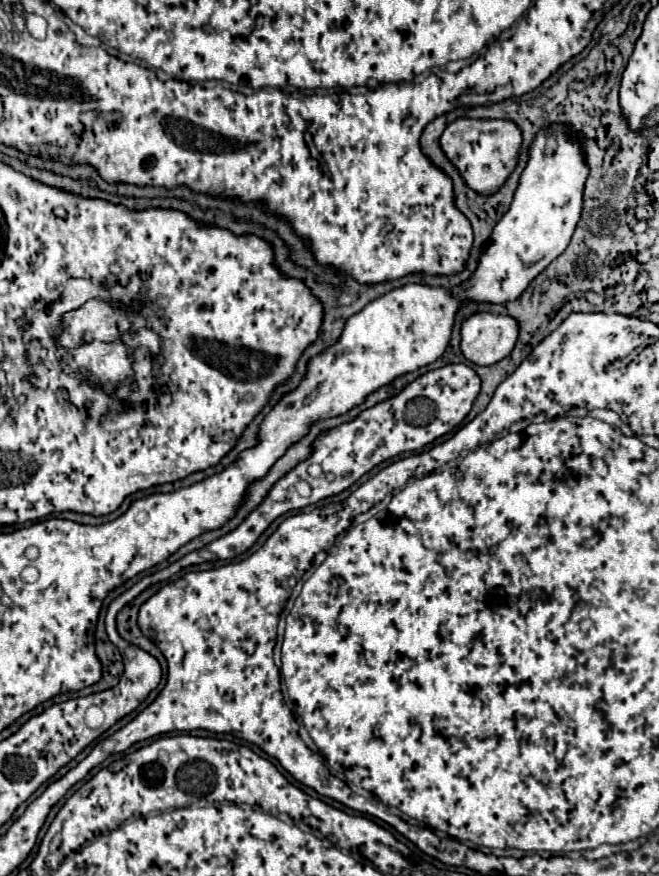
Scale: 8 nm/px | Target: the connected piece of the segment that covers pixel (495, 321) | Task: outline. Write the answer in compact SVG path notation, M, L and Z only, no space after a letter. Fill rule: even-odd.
M475 313L461 325L461 351L475 365L505 359L517 341L519 323L509 315Z

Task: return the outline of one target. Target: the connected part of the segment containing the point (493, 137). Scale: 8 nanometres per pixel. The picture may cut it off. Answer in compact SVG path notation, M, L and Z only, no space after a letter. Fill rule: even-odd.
M457 119L443 131L441 147L447 153L447 157L455 163L455 167L459 169L459 173L467 181L467 185L473 187L473 191L481 191L483 195L491 195L507 181L509 173L517 165L517 155L519 155L519 147L521 147L521 131L513 121L503 121L503 119L495 119L495 121Z

